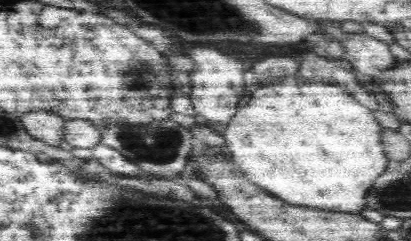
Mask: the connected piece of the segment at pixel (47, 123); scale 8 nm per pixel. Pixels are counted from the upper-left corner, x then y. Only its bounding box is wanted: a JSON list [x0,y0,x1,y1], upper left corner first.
[20,110,67,146]

